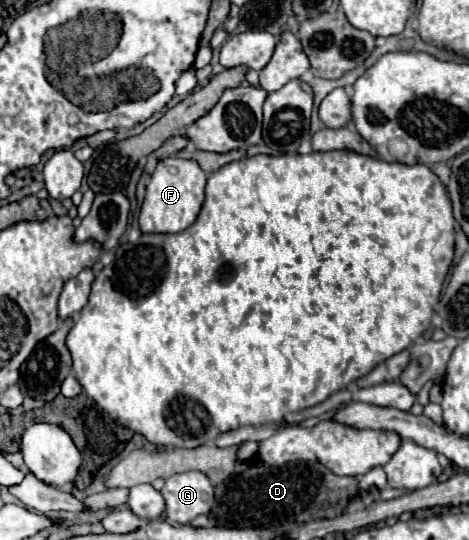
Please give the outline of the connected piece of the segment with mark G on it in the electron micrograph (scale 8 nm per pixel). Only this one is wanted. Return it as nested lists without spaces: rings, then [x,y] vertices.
[[[202,472],[174,474],[160,492],[166,500],[166,518],[178,524],[190,524],[196,516],[208,514],[214,502],[214,486]]]

